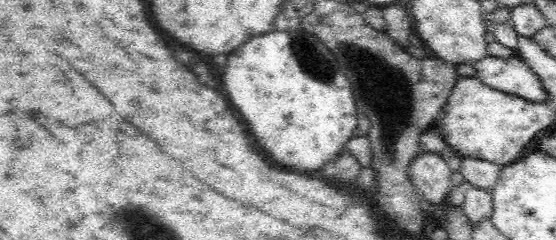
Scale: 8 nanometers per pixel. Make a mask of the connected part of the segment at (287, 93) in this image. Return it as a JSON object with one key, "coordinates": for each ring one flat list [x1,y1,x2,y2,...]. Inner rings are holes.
{"coordinates":[[301,28,294,32,275,29,264,36,250,38,244,46,228,56,222,84,224,90,230,92,228,100,234,104,234,108,240,110,238,114,248,124,246,128,256,138,262,152,286,170,320,170,330,160,338,158,358,124,359,112,354,102,352,84,348,82,340,62,321,40]]}

